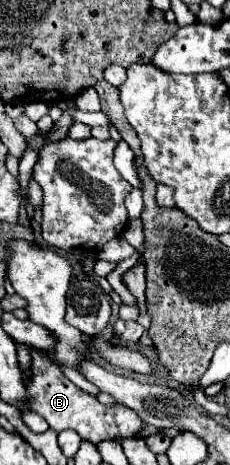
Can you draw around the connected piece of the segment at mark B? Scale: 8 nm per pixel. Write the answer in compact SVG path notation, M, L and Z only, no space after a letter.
M32 349L32 383L26 385L26 401L28 409L38 413L40 417L46 419L50 429L54 431L64 431L72 429L76 431L82 439L90 443L102 443L108 439L128 439L128 437L138 437L138 433L144 429L142 419L136 415L136 411L130 411L126 405L114 403L114 405L102 405L98 403L96 397L90 393L82 391L76 387L72 381L64 377L60 367L52 363L42 351Z

